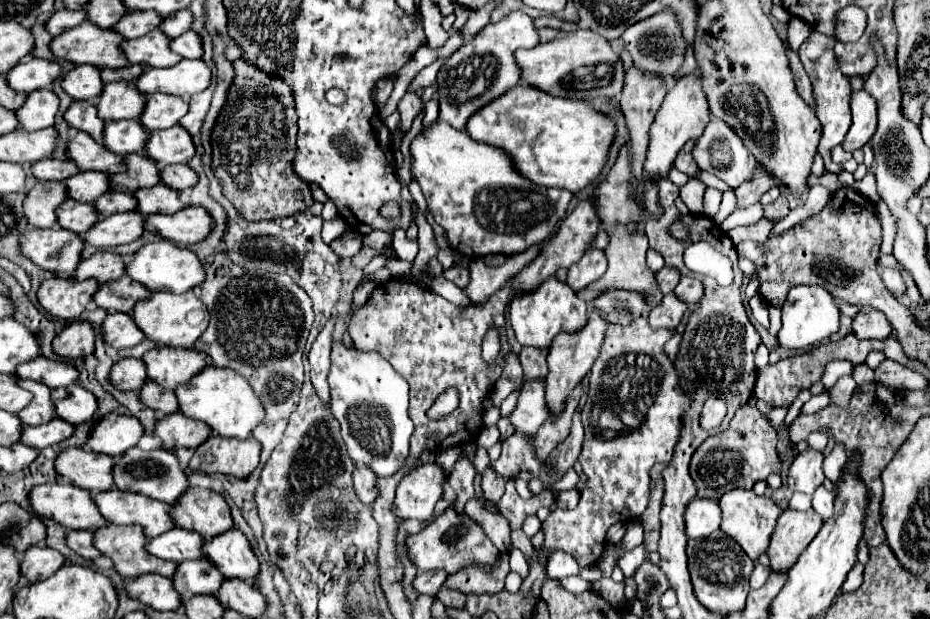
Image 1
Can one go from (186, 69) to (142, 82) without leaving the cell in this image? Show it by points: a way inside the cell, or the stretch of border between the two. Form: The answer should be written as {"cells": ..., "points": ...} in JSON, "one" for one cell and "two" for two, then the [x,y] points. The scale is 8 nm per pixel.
{"cells":"one","points":[[146,80]]}

